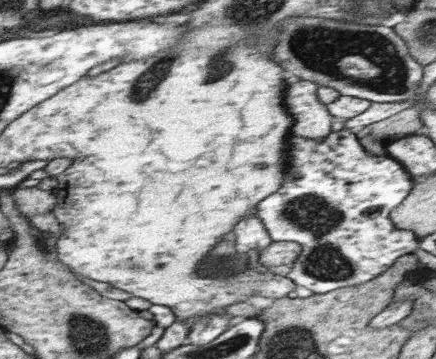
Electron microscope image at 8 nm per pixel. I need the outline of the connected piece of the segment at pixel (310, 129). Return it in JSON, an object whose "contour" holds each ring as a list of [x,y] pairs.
{"contour":[[[306,81],[287,92],[285,104],[296,120],[292,128],[296,136],[313,140],[325,138],[330,133],[331,122],[336,120],[331,118],[326,105],[317,100],[317,87],[315,83]]]}

